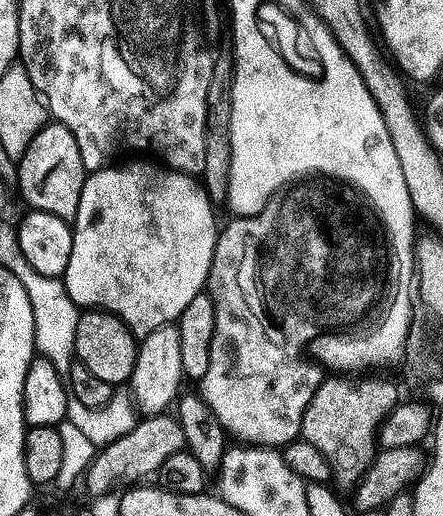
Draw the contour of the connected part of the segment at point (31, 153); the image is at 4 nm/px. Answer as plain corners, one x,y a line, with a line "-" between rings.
49,123
30,143
24,157
19,158
20,193
29,210
46,215
58,215
58,219
75,222
78,203
82,203
82,187
88,178
88,168
82,163
82,151
78,151
78,139
65,125

